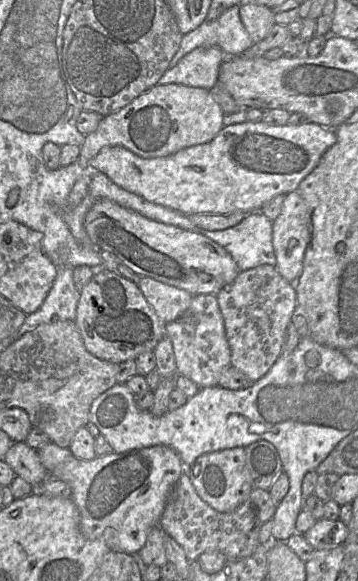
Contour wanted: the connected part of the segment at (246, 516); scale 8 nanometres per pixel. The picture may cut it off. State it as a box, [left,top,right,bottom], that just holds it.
[159,471,277,562]

